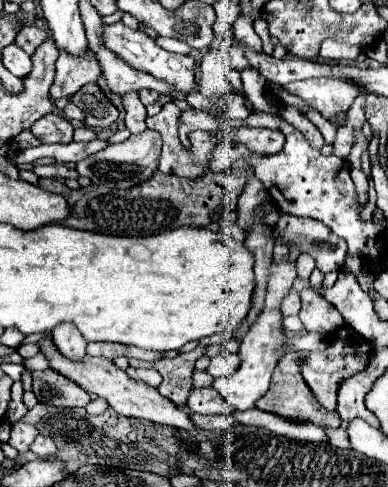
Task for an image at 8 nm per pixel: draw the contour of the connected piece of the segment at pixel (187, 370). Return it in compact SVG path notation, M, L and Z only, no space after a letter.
M198 345L192 351L178 353L174 359L160 359L160 361L130 361L132 367L150 367L156 369L162 375L162 385L158 387L160 395L174 401L180 407L186 407L186 397L192 391L192 373L194 363L198 357L202 357L206 351L204 345Z

